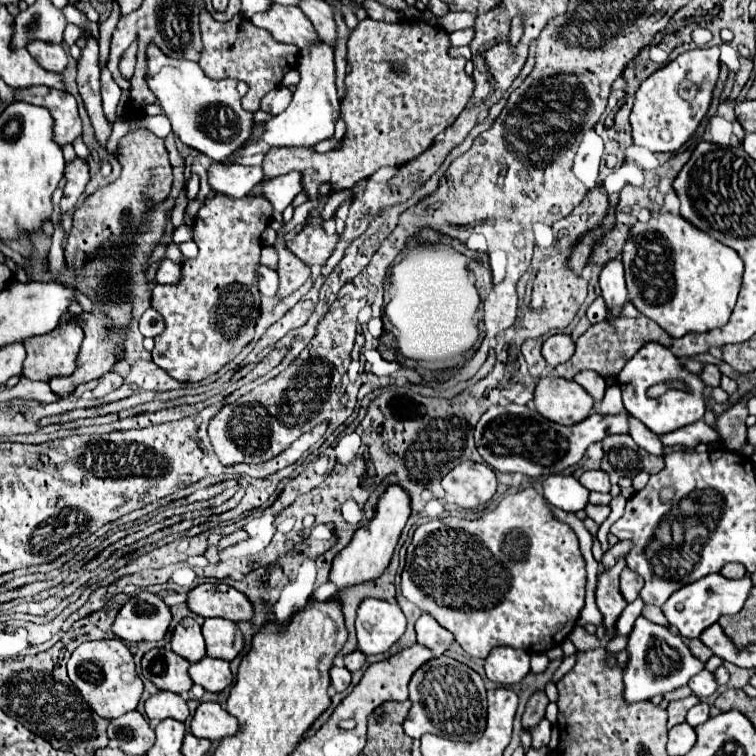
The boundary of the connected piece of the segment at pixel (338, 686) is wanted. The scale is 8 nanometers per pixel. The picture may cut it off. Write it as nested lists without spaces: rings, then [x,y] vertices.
[[[333,667],[331,669],[331,685],[335,687],[335,691],[347,689],[349,683],[351,683],[351,671],[347,671],[347,667]]]

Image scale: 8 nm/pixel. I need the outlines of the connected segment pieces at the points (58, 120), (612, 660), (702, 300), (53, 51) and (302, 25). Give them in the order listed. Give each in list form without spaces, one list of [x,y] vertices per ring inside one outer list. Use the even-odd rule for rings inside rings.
[[[39,87],[41,97],[33,97],[33,89],[21,89],[15,99],[47,107],[55,119],[55,139],[63,147],[65,143],[73,143],[77,135],[81,135],[81,119],[77,113],[77,101],[71,93],[59,91],[53,87]]]
[[[616,635],[605,644],[605,649],[609,654],[607,664],[609,667],[616,665],[616,654],[621,650],[624,650],[627,646],[627,636]]]
[[[669,211],[651,213],[647,223],[635,223],[631,227],[629,239],[631,241],[625,243],[621,253],[625,265],[625,281],[629,301],[641,315],[653,319],[673,337],[683,337],[691,331],[711,331],[723,327],[729,321],[743,277],[743,261],[739,259],[739,253],[723,243],[717,243],[717,239],[711,239],[705,231],[697,231],[697,227],[691,227],[691,223],[687,223],[687,219],[681,215],[673,215]]]
[[[31,41],[27,45],[27,51],[33,55],[33,59],[47,71],[61,73],[67,65],[67,55],[61,45],[57,43],[43,43],[43,41]]]
[[[273,3],[267,11],[259,11],[251,17],[251,23],[267,29],[277,41],[293,43],[299,49],[309,47],[319,39],[311,21],[303,15],[303,11],[295,5],[279,5]]]

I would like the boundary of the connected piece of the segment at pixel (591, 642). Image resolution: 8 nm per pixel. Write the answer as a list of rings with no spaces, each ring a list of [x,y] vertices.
[[[575,627],[569,635],[571,643],[579,649],[579,651],[587,651],[587,649],[595,649],[600,646],[600,641],[596,635],[589,635],[584,627]]]

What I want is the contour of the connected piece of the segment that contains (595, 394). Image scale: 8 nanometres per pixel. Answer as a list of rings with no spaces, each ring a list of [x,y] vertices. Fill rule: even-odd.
[[[581,371],[579,375],[575,375],[573,381],[579,383],[595,401],[601,401],[603,399],[605,379],[599,373],[595,373],[595,371]]]

